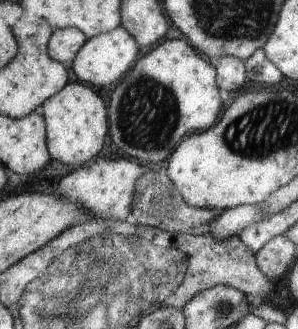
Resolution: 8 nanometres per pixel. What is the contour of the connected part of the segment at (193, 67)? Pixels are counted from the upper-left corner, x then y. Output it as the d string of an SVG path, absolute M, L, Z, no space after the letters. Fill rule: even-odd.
M169 39L159 43L147 54L137 58L133 67L118 81L119 85L109 95L109 135L111 141L127 155L143 163L157 163L165 161L172 155L172 151L179 145L179 141L195 132L205 131L213 127L221 115L221 89L237 91L241 89L246 78L244 60L235 56L222 57L217 64L217 81L215 81L215 67L211 67L195 49L189 47L183 39Z

